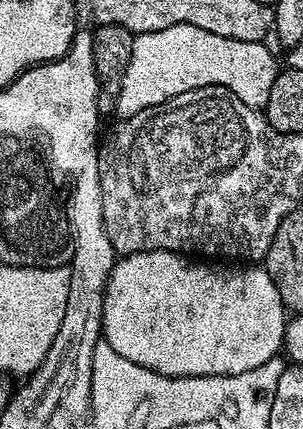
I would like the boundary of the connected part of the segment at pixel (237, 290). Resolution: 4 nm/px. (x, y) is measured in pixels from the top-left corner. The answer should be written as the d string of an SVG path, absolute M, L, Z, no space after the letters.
M166 250L135 252L129 256L121 255L112 268L108 285L104 291L103 343L112 348L114 355L122 354L122 358L128 359L129 362L134 362L138 366L146 366L146 370L154 370L163 376L233 376L234 374L246 374L246 370L254 370L254 366L262 366L266 362L277 359L278 353L284 346L286 309L278 294L278 286L274 286L274 278L270 278L270 274L263 266L211 268L208 264L211 263L201 262L199 259L189 258L179 252L167 252Z

